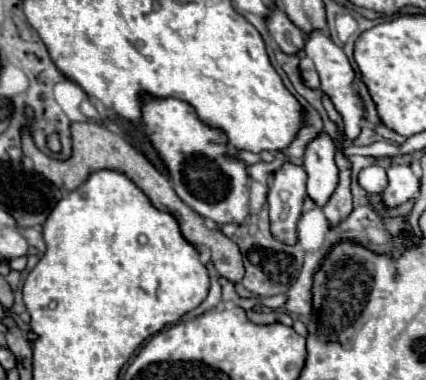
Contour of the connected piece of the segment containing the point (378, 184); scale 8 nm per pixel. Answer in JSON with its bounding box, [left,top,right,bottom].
[360,165,388,193]

